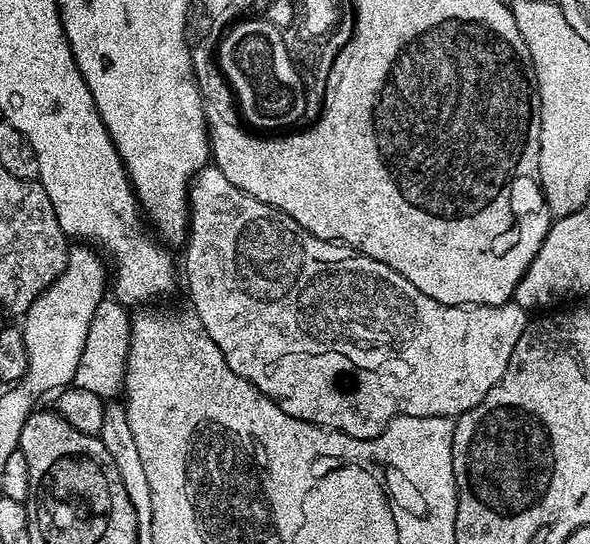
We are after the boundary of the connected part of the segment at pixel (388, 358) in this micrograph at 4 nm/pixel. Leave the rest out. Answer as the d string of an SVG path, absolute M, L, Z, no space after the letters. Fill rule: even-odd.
M210 163L200 170L190 187L190 228L184 242L186 249L186 285L190 288L192 311L200 319L204 331L220 347L228 367L236 371L248 383L270 397L288 415L301 421L311 421L327 429L336 429L356 439L372 439L379 437L388 427L394 417L449 417L457 419L462 414L476 407L500 383L504 371L508 367L508 359L512 359L512 351L516 351L516 343L520 335L524 335L528 324L527 310L519 305L507 303L504 305L445 305L436 303L424 291L412 287L404 275L392 271L384 263L363 253L348 251L347 246L337 241L325 241L312 235L292 215L284 215L276 207L268 203L260 203L252 195L240 191L219 171L218 166Z

